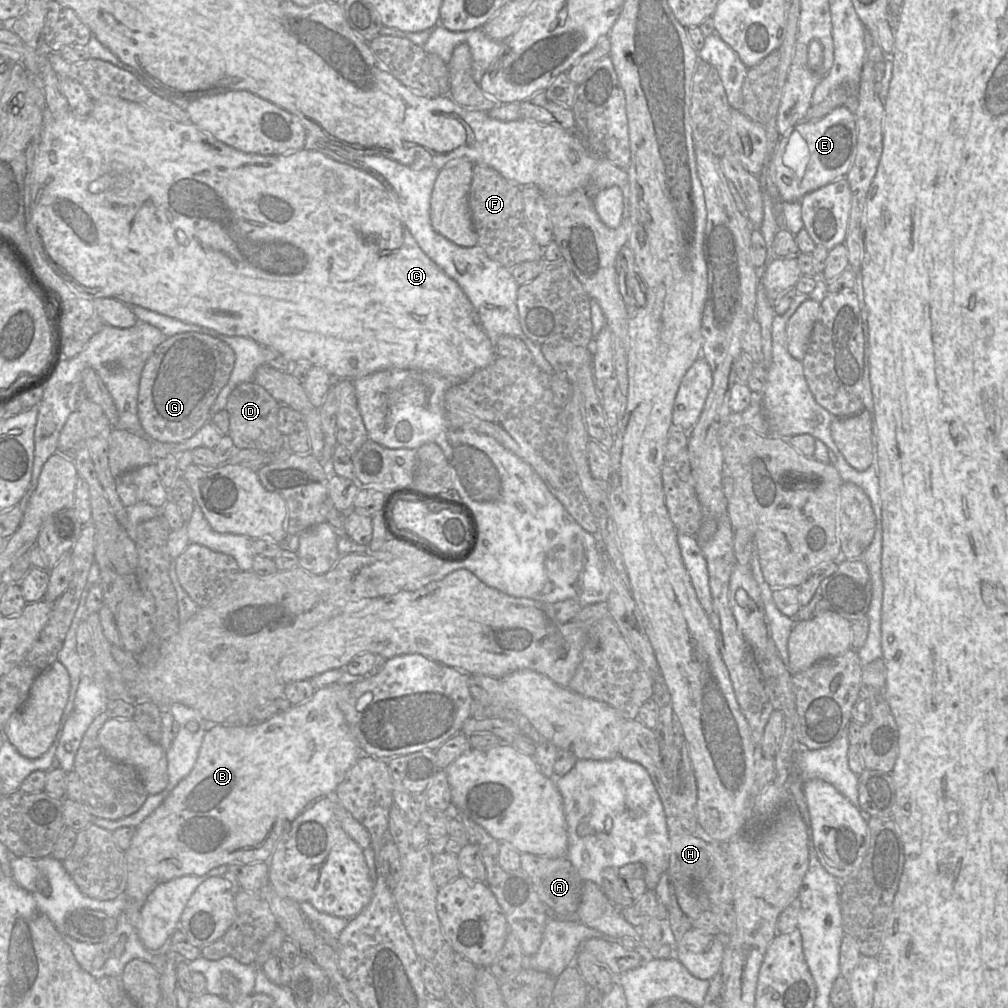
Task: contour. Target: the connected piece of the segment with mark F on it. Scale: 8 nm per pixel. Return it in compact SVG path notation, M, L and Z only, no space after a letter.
M474 164L469 207L478 236L477 245L484 249L491 260L511 270L521 263L543 259L544 249L529 231L524 213L522 187L517 183L504 178L487 165Z

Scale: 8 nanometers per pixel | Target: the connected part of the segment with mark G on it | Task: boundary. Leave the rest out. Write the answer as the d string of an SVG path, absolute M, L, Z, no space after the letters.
M185 332L168 337L146 361L139 382L138 418L149 438L181 443L211 419L211 407L227 385L235 353L225 342L206 334Z

